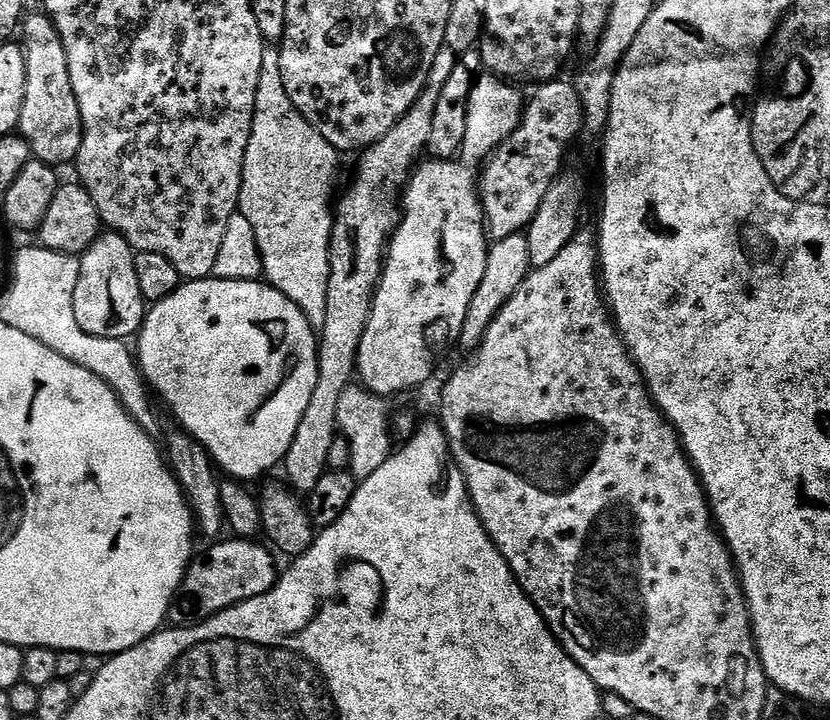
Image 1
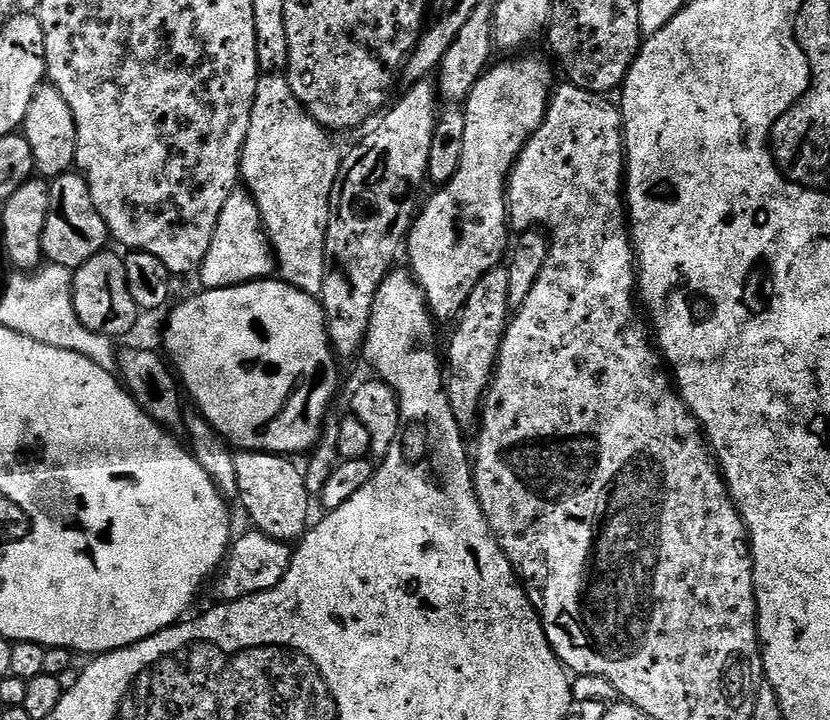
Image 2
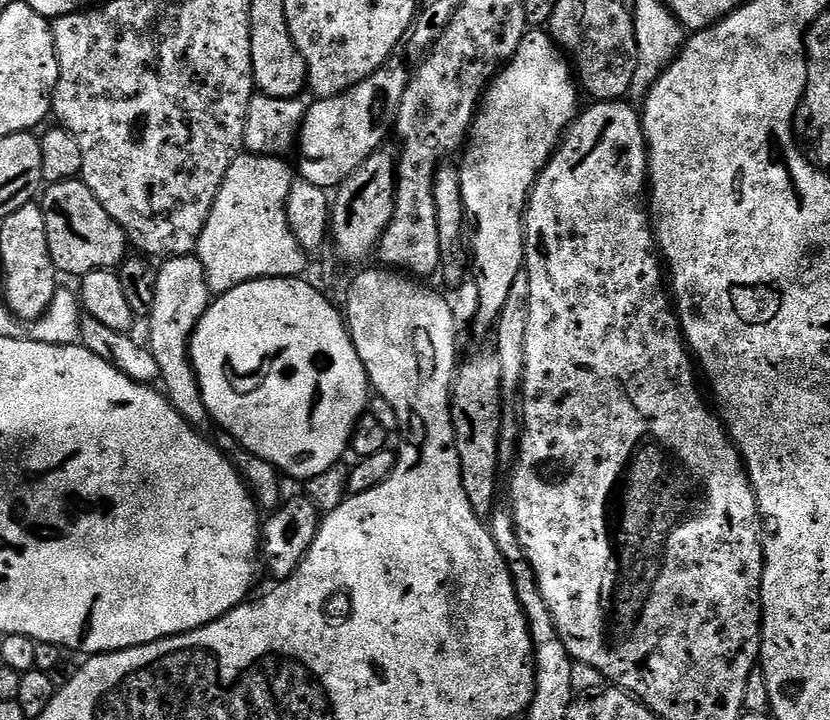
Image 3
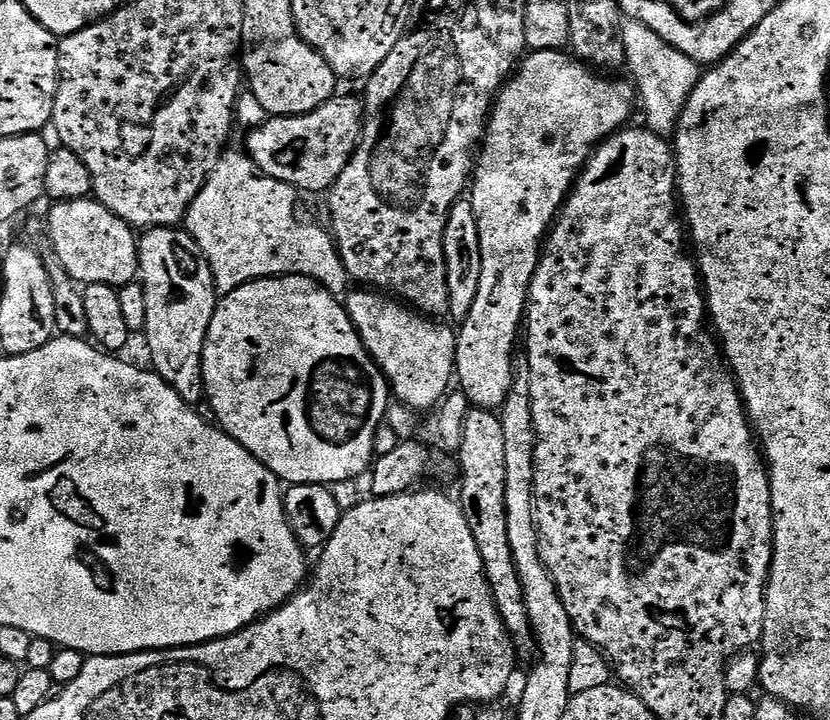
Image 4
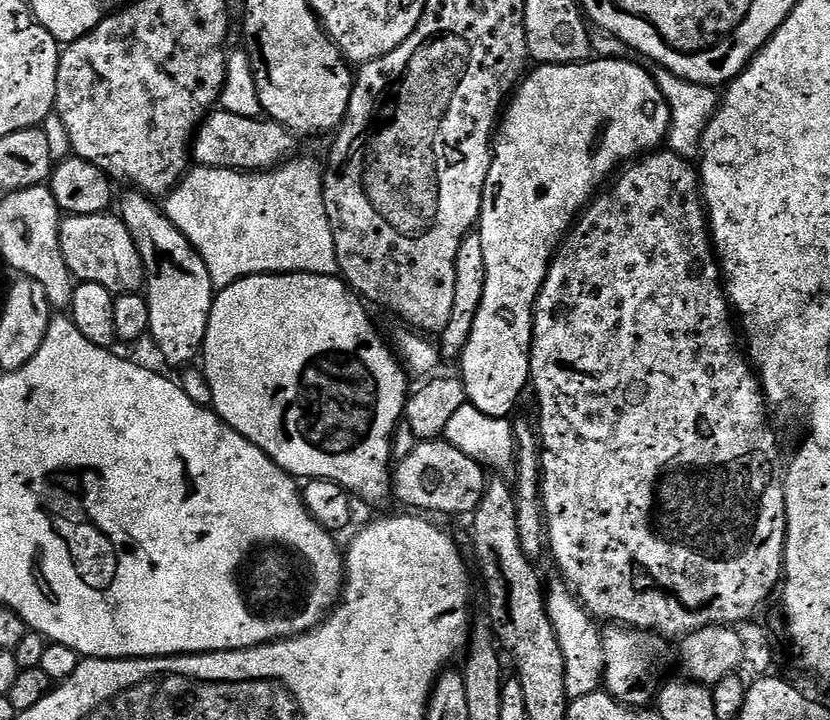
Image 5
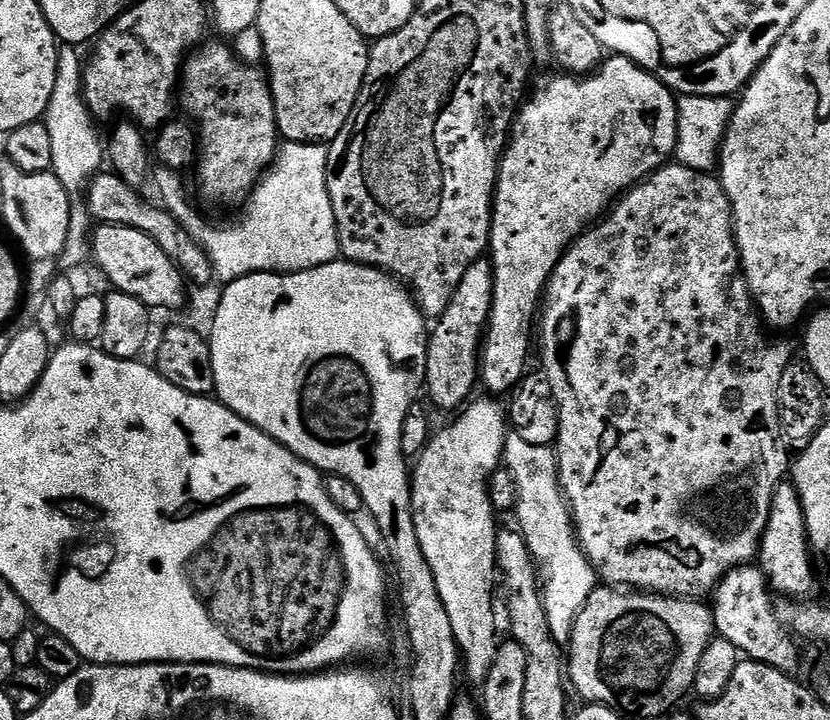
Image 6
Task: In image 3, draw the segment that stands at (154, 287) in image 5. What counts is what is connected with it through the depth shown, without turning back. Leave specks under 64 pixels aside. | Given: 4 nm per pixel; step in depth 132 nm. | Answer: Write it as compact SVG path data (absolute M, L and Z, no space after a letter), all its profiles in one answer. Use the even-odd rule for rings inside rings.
M195 255L174 256L165 259L157 267L154 306L152 313L146 317L146 324L152 331L148 340L146 339L146 347L154 354L154 362L158 362L159 383L168 401L172 403L174 410L178 410L178 414L182 414L184 421L197 430L211 429L214 424L212 416L208 413L206 402L202 398L202 390L190 355L192 333L206 314L209 303L210 293L204 267Z

